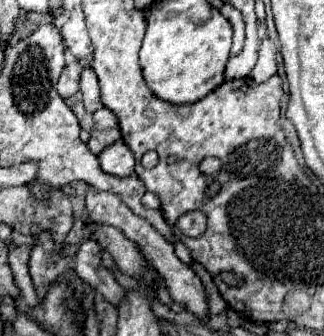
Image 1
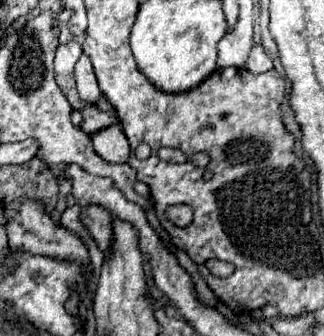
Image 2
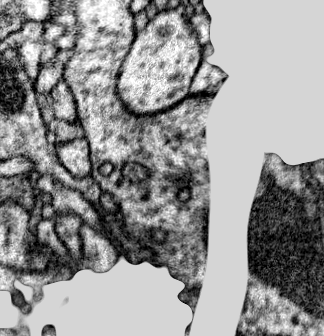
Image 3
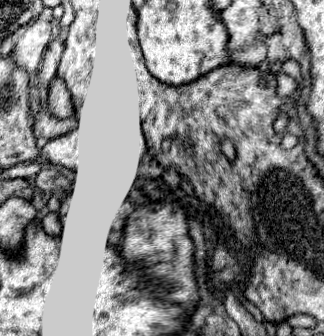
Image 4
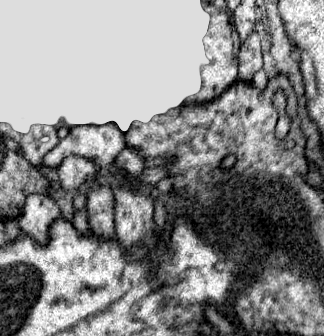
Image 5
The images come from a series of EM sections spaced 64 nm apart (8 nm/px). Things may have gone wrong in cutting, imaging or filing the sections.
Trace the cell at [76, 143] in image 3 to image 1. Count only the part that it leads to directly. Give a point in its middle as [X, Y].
[118, 160]

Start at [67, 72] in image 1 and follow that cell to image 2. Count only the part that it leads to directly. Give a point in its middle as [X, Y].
[67, 55]

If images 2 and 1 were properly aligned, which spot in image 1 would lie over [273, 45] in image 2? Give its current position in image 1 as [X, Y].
[277, 49]

